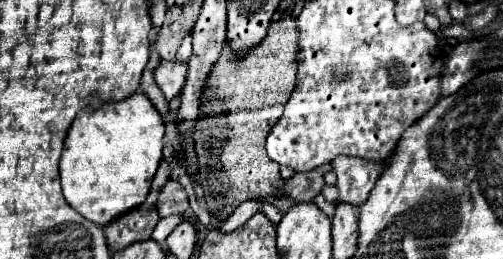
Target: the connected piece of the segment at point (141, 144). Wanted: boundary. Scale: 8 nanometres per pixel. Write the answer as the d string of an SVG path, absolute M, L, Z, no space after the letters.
M136 92L124 102L104 102L104 110L82 110L68 130L60 158L62 192L86 220L108 226L144 204L162 160L164 120L152 102Z

